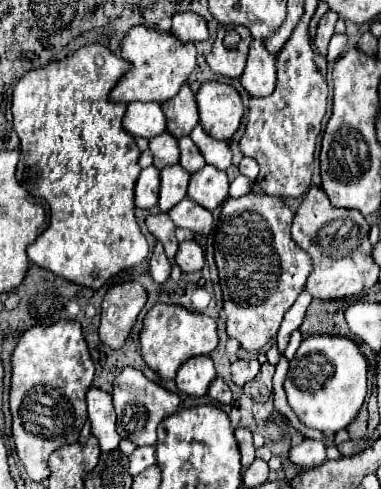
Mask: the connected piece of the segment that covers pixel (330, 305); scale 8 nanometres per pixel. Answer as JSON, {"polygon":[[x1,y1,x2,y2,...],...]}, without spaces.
{"polygon":[[313,300,311,306,307,308,305,320,299,326,299,332,307,336,347,336,349,338,349,328,345,324,345,308,349,306,349,300]]}

